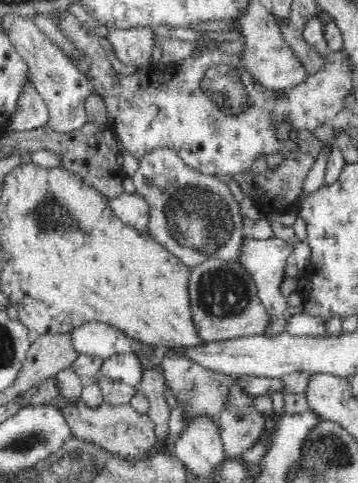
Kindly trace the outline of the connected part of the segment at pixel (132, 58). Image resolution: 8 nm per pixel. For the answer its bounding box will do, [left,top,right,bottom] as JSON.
[105,27,153,68]

